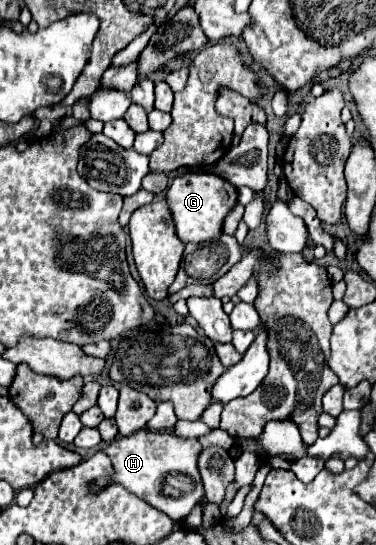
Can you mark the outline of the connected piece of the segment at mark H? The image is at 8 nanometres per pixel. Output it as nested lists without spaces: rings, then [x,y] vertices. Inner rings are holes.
[[[140,430],[132,436],[116,438],[104,448],[108,458],[112,458],[112,472],[100,480],[92,480],[90,490],[96,494],[108,484],[120,484],[120,486],[128,488],[128,492],[140,496],[152,508],[160,508],[160,512],[164,512],[166,516],[172,516],[172,520],[178,522],[178,520],[186,518],[190,514],[192,506],[196,506],[198,500],[204,496],[202,480],[198,474],[200,450],[202,450],[202,446],[196,438],[180,438],[174,432],[150,432],[150,430],[142,432]],[[172,472],[180,472],[180,474],[190,476],[194,480],[194,490],[188,494],[180,494],[178,498],[166,496],[162,490],[162,484],[164,484],[166,476]]]

